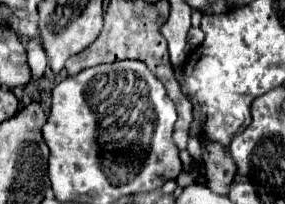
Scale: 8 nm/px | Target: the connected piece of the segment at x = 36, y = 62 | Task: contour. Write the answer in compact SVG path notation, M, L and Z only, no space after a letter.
M29 46L27 48L29 56L29 68L31 68L31 80L39 80L43 76L43 70L47 66L47 56L41 46Z

